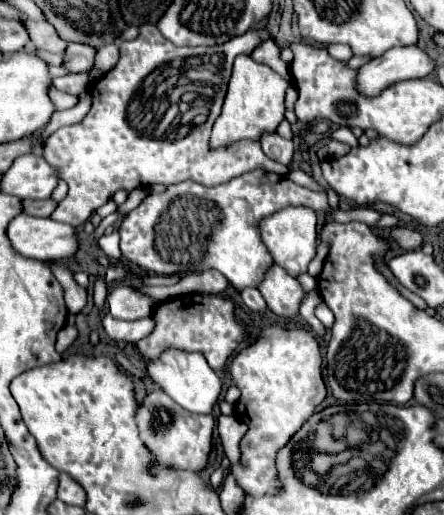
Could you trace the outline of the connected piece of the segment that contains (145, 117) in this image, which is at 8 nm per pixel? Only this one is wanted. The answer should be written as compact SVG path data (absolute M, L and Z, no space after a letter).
M142 25L140 35L134 41L120 43L120 59L118 63L94 79L88 85L88 93L92 97L92 107L86 117L70 127L62 127L52 133L44 145L44 159L58 171L58 177L68 183L68 195L58 203L54 213L50 215L54 221L68 223L78 229L84 225L96 207L104 205L112 193L118 189L132 191L136 187L150 187L154 183L174 185L180 181L198 181L202 185L218 185L242 173L248 173L256 167L286 175L288 167L276 163L264 155L260 143L234 143L226 145L226 149L210 147L210 131L214 121L218 119L226 95L226 85L232 73L232 63L236 55L250 55L252 49L270 35L266 31L246 31L244 35L232 37L224 45L216 47L176 47L158 31L156 25Z

